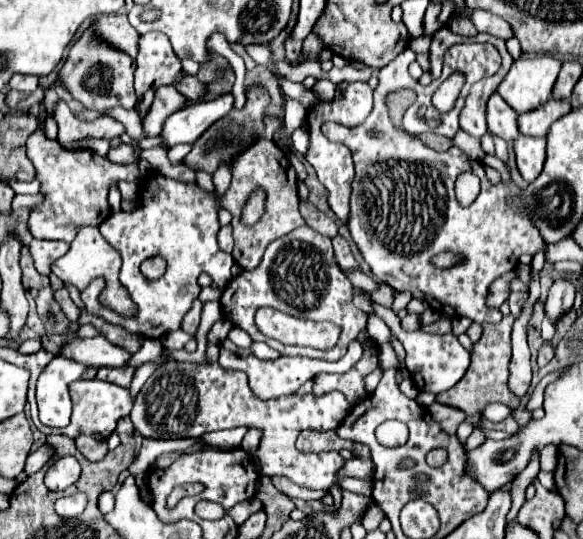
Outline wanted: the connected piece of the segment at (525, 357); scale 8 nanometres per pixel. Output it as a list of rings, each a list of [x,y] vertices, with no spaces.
[[[530,271],[529,298],[521,306],[521,314],[513,322],[511,344],[513,356],[509,364],[509,390],[517,398],[525,398],[531,386],[531,364],[529,364],[529,346],[527,346],[527,330],[533,316],[533,306],[540,297],[539,272]]]

